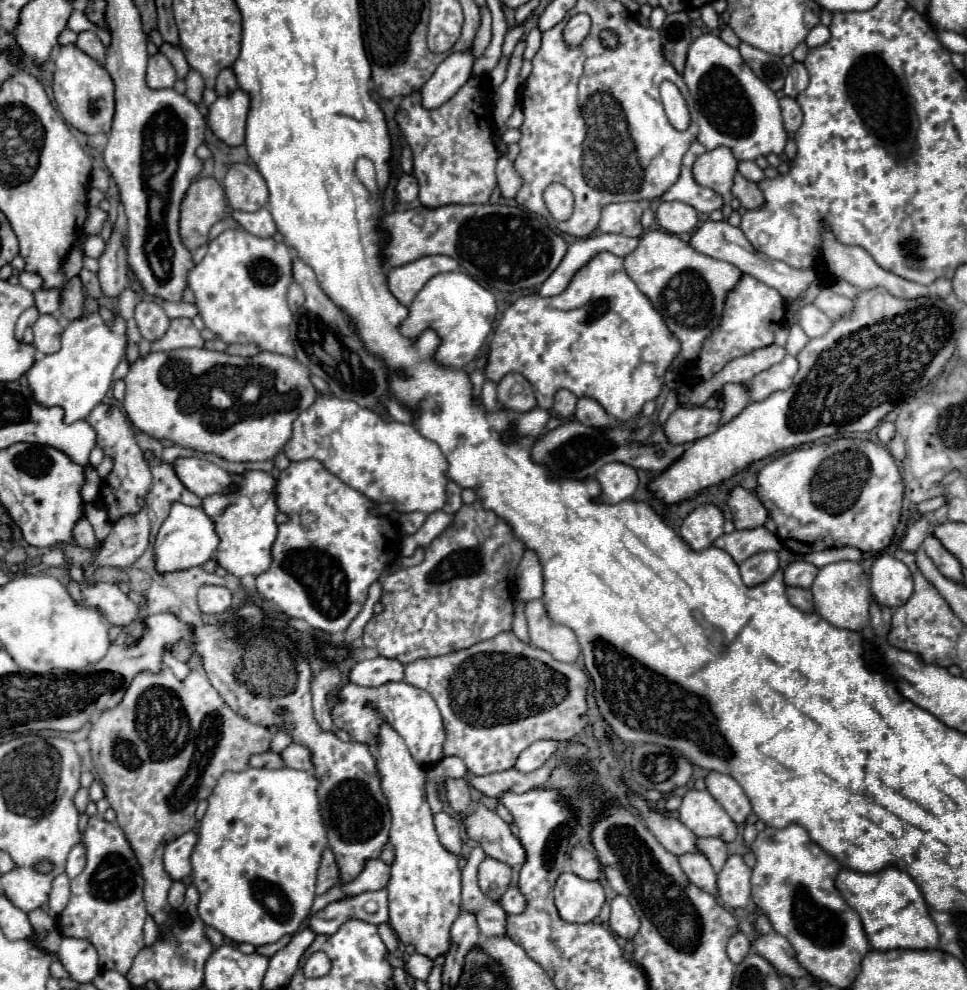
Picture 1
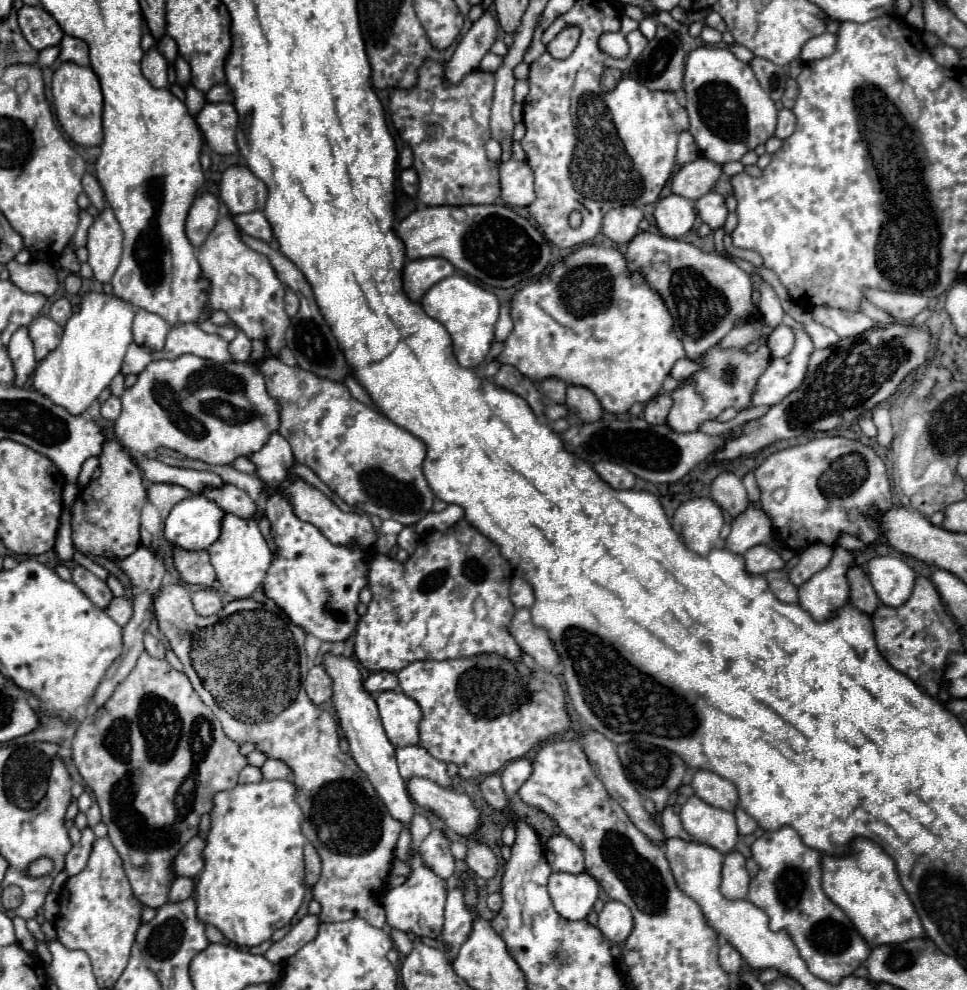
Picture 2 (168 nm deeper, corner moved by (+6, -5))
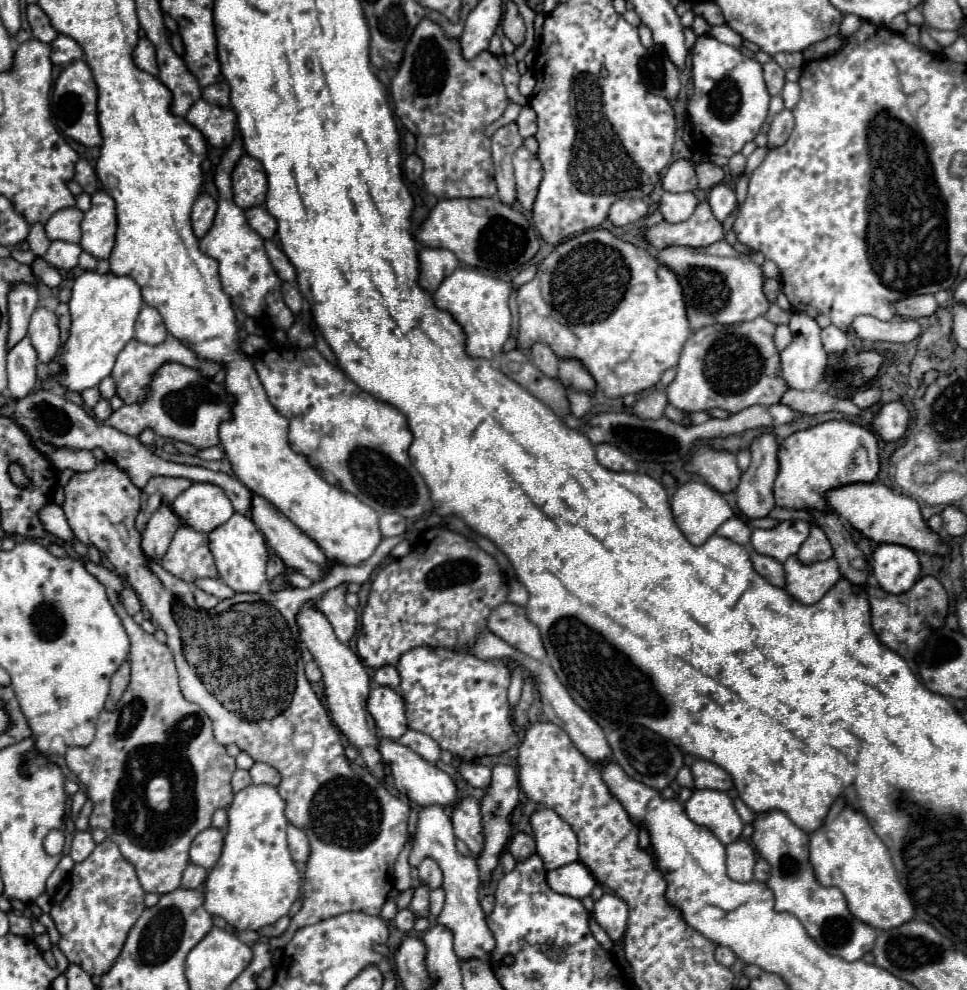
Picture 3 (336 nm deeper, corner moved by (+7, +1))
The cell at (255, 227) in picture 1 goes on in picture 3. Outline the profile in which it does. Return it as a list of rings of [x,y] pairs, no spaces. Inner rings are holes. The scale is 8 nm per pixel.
[[[253,206],[249,210],[245,210],[247,222],[249,226],[261,236],[261,238],[273,238],[277,232],[277,222],[275,218],[261,206]]]

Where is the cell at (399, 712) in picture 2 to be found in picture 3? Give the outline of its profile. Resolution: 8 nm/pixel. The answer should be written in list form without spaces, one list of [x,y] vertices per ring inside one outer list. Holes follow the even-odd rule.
[[[377,686],[371,690],[371,716],[377,724],[379,736],[397,740],[407,730],[405,700],[389,686]]]

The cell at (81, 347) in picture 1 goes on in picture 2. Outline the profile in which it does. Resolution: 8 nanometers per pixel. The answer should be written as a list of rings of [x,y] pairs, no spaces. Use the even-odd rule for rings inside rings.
[[[104,292],[84,294],[78,312],[72,314],[68,324],[64,326],[60,346],[54,352],[50,352],[36,368],[32,378],[34,388],[40,394],[48,396],[54,404],[64,406],[70,414],[82,414],[100,396],[100,392],[112,382],[112,378],[120,372],[120,364],[124,360],[126,348],[132,342],[132,318],[134,318],[134,306],[130,302]]]

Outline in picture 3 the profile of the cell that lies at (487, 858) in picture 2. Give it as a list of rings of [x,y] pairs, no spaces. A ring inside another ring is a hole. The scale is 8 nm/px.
[[[465,798],[453,808],[453,828],[455,828],[455,836],[463,840],[471,856],[477,858],[483,852],[485,832],[479,812],[479,802],[475,798]]]

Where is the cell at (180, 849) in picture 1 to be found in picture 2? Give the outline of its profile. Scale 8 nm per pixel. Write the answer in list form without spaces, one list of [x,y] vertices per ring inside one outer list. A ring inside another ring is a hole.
[[[196,836],[180,850],[180,854],[174,860],[174,870],[178,876],[196,878],[202,872],[202,866],[204,866],[202,850],[204,850],[204,846],[206,846],[206,842],[200,836]]]

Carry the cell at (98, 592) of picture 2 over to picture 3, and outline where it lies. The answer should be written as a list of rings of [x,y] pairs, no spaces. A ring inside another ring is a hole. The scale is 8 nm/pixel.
[[[73,540],[73,548],[81,556],[87,572],[105,586],[107,598],[127,630],[127,636],[131,640],[131,682],[123,698],[117,702],[115,710],[103,710],[99,714],[93,742],[87,746],[69,746],[65,760],[69,770],[77,774],[79,782],[85,786],[89,800],[93,802],[93,812],[89,816],[91,828],[103,828],[107,836],[119,846],[123,858],[133,864],[145,892],[167,894],[177,890],[181,884],[181,872],[189,864],[191,840],[201,830],[211,826],[211,816],[217,808],[229,808],[233,798],[231,776],[237,770],[235,758],[227,754],[223,744],[215,742],[213,722],[205,714],[205,710],[185,700],[185,696],[181,694],[171,650],[165,644],[157,642],[153,634],[143,632],[127,612],[121,612],[121,578],[115,572],[93,564],[87,556],[87,546],[83,546],[79,540]]]

